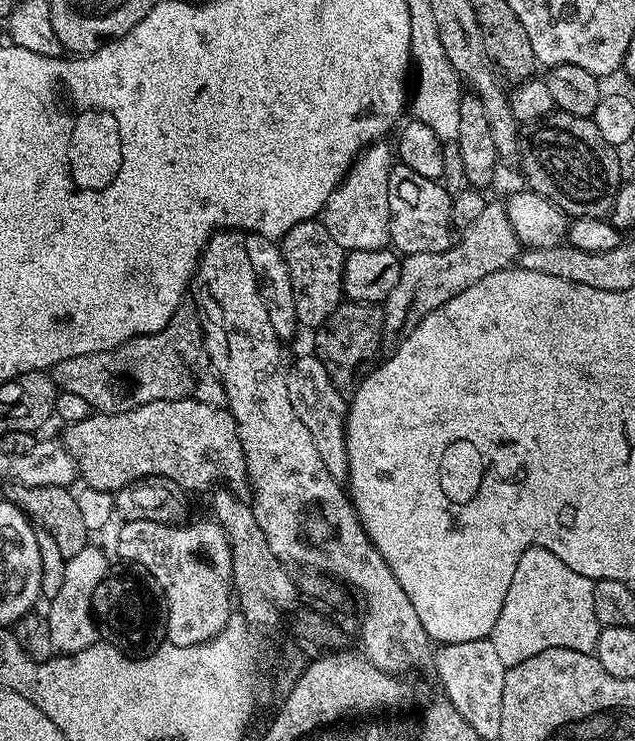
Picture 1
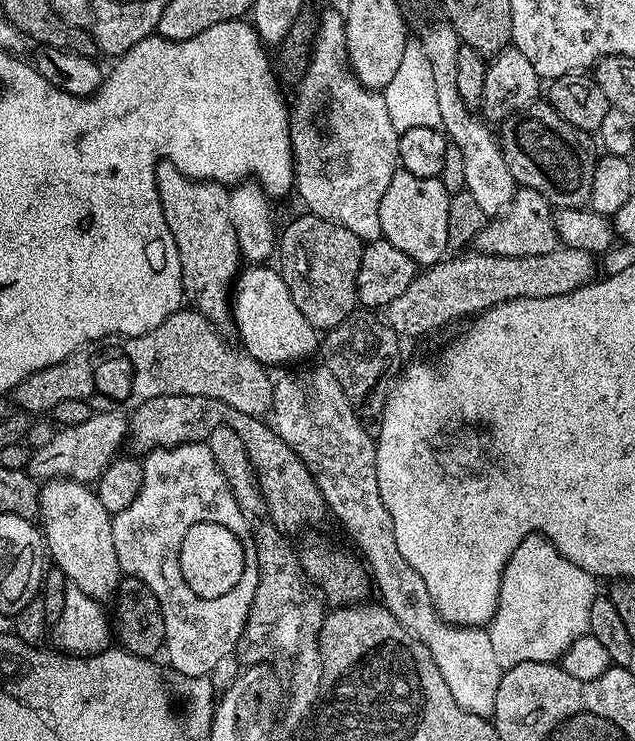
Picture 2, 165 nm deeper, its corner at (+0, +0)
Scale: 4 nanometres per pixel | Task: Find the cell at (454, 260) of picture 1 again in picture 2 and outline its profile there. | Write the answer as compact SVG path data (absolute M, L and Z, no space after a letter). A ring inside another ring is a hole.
M517 187L508 207L498 218L489 219L476 235L474 248L485 256L541 256L550 254L559 244L553 205L538 190Z

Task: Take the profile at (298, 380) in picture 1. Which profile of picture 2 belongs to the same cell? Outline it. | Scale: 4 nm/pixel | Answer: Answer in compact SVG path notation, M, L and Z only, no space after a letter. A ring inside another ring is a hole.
M326 367L288 370L281 380L277 379L272 386L271 423L277 434L291 446L302 458L302 462L310 470L316 480L322 498L328 503L329 513L348 531L350 539L356 543L355 551L362 557L366 565L371 583L380 591L379 603L406 626L430 650L438 670L442 670L442 678L446 678L446 686L450 686L450 694L454 694L454 702L462 706L462 710L470 710L470 714L478 714L491 718L494 714L494 698L498 698L498 682L501 669L498 658L494 654L494 645L490 643L490 634L483 628L463 628L457 624L448 624L432 605L430 594L426 590L426 582L422 582L422 574L406 562L406 557L398 550L398 542L394 542L394 518L390 510L386 510L386 502L382 502L382 494L378 490L378 470L376 469L376 441L373 433L367 432L361 419L356 416L343 394L338 379Z

